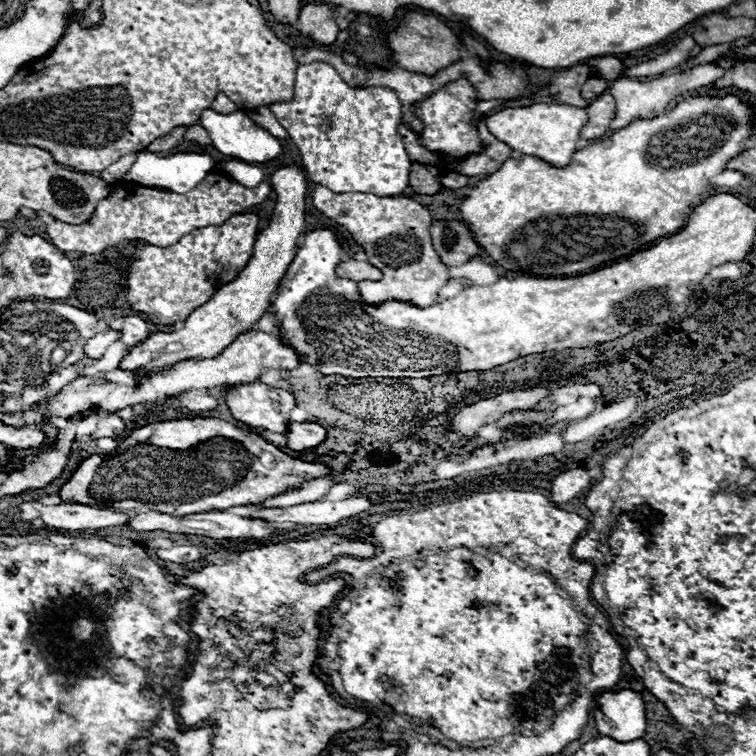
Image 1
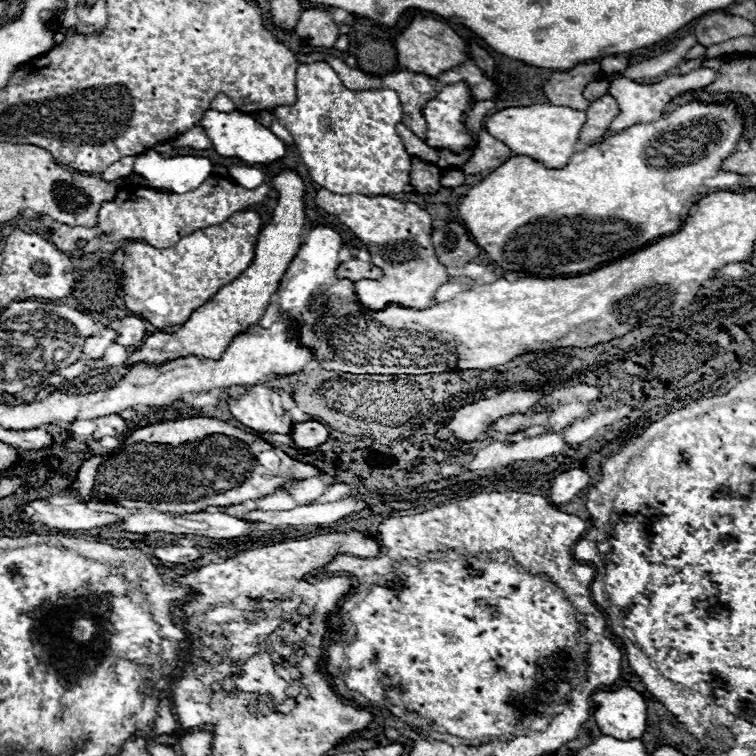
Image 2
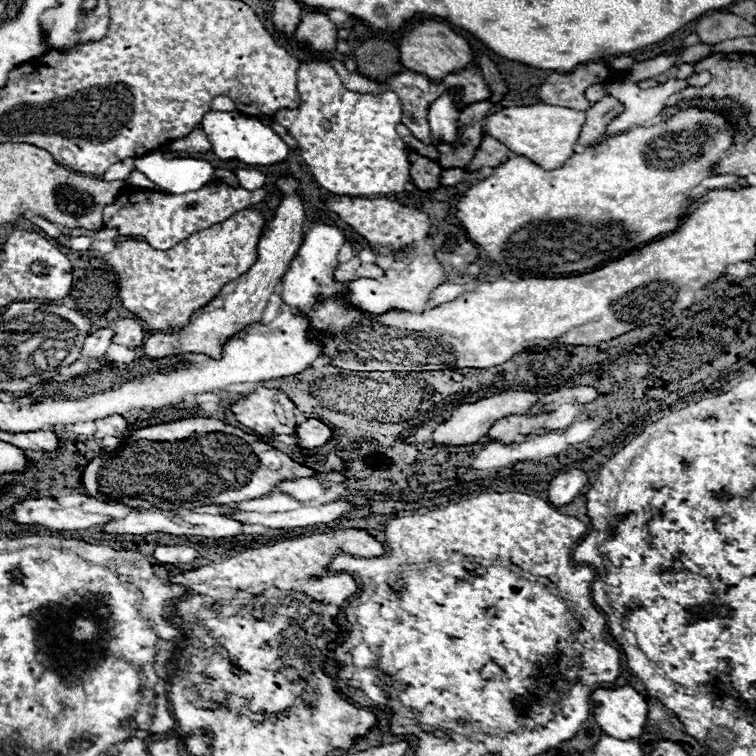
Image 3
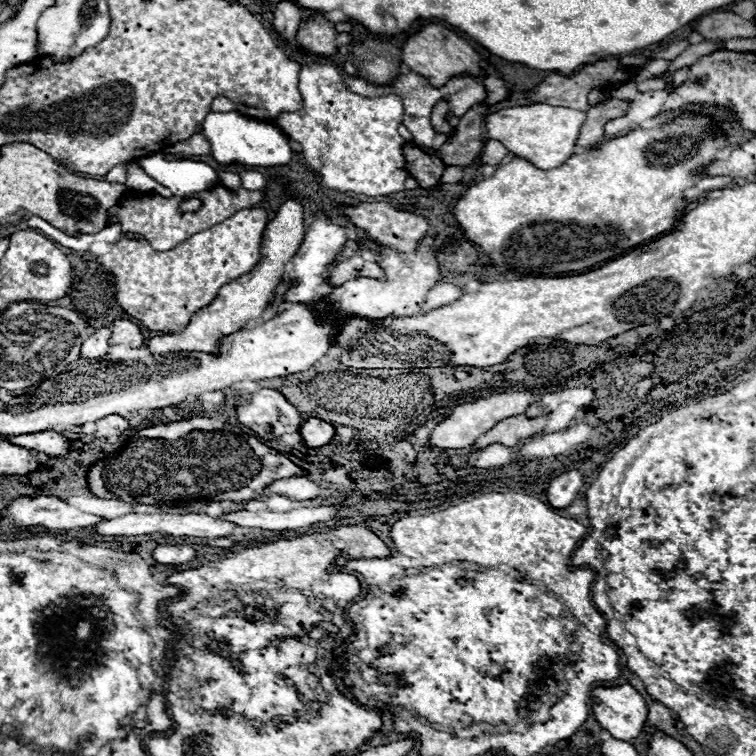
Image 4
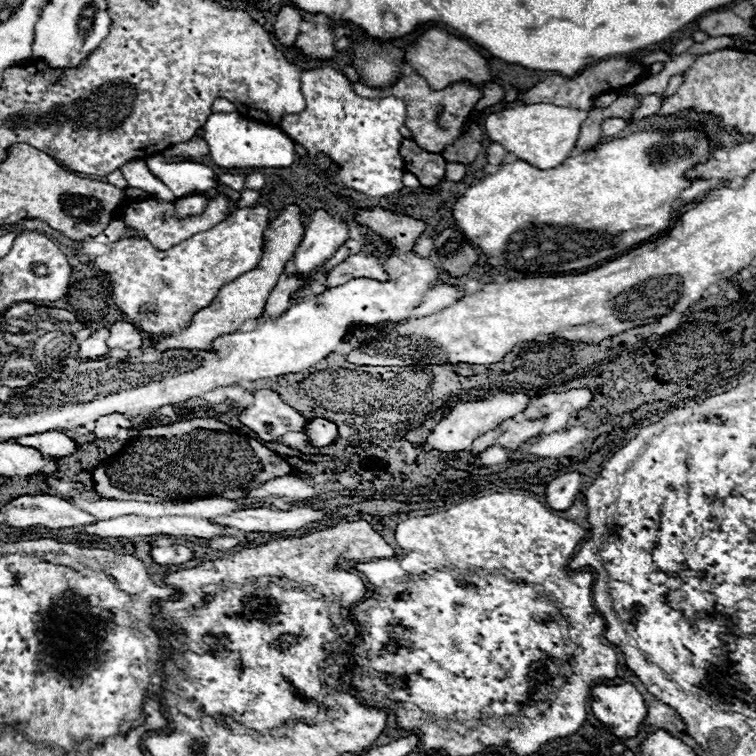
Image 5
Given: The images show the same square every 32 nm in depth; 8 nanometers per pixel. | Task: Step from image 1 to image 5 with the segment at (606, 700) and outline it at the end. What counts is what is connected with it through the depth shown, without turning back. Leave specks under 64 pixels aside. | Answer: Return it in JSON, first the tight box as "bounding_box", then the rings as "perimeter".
{"bounding_box":[590,684,646,740],"perimeter":[[[632,684],[594,686],[590,706],[594,716],[620,740],[636,736],[646,718],[644,698]]]}

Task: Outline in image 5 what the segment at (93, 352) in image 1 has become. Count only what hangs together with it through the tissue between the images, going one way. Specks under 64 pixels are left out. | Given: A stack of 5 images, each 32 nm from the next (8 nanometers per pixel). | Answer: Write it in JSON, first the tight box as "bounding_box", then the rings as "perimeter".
{"bounding_box":[78,328,110,360],"perimeter":[[[102,328],[102,330],[96,330],[90,338],[86,338],[82,344],[80,344],[80,350],[78,350],[78,358],[82,360],[92,360],[92,358],[100,358],[108,352],[108,340],[110,336],[110,330],[108,328]]]}

